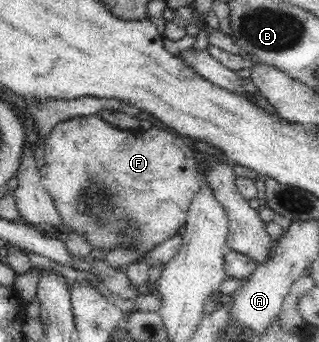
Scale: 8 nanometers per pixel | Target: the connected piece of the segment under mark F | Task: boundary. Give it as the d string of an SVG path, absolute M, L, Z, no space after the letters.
M99 113L92 114L89 117L74 117L68 121L58 122L51 130L48 138L45 138L45 159L44 165L39 168L41 183L46 192L52 197L56 211L60 215L61 224L68 233L78 233L86 238L90 243L91 250L99 249L104 252L110 252L114 249L136 249L140 254L146 254L161 242L168 240L174 235L178 235L180 228L184 228L187 220L187 210L195 195L198 194L200 187L203 185L203 179L199 176L195 154L189 140L182 140L170 131L165 131L160 127L150 127L149 129L134 128L122 130L116 128L113 124L106 122Z

